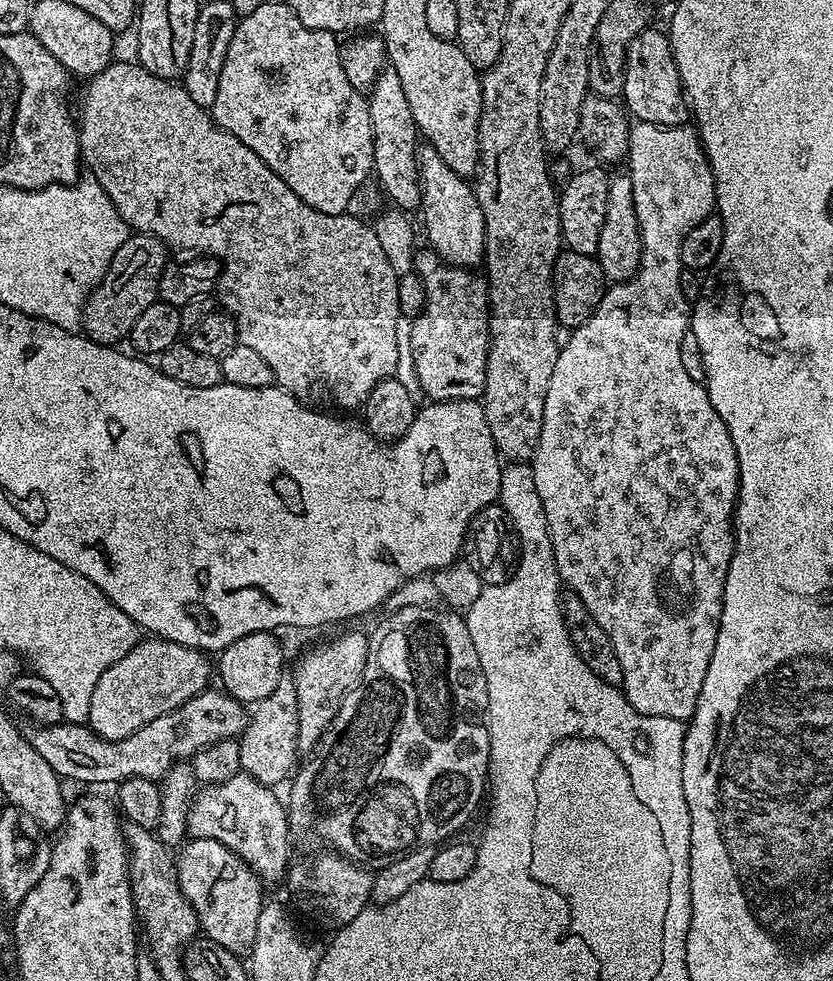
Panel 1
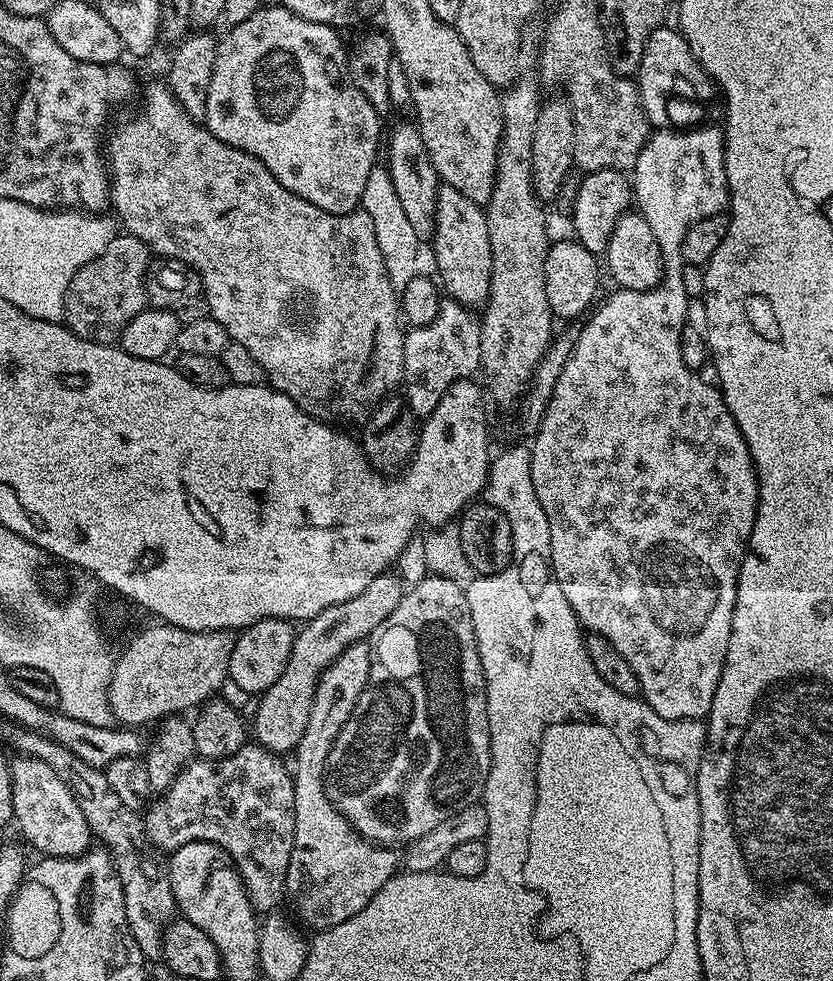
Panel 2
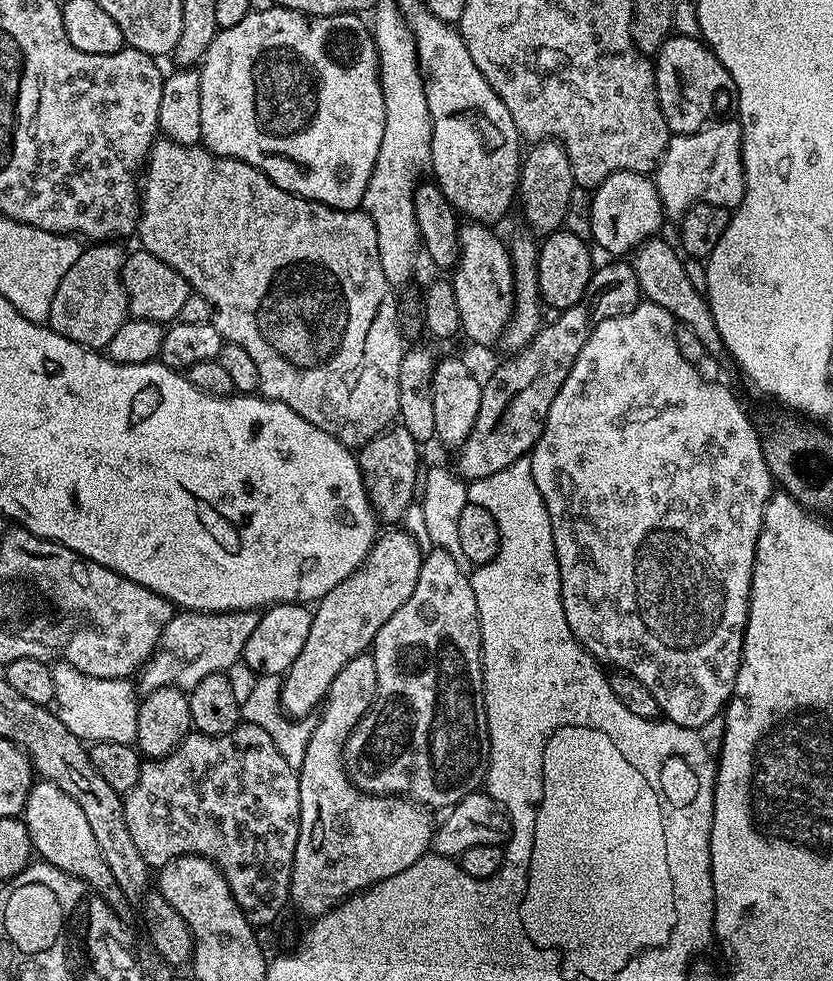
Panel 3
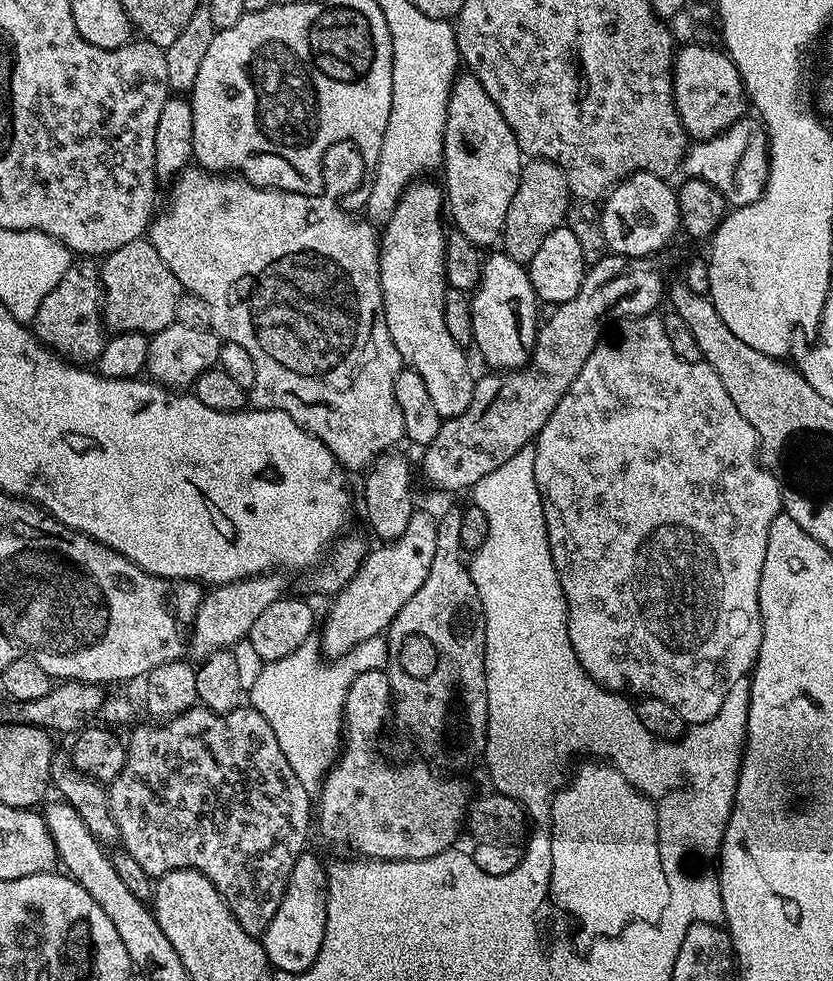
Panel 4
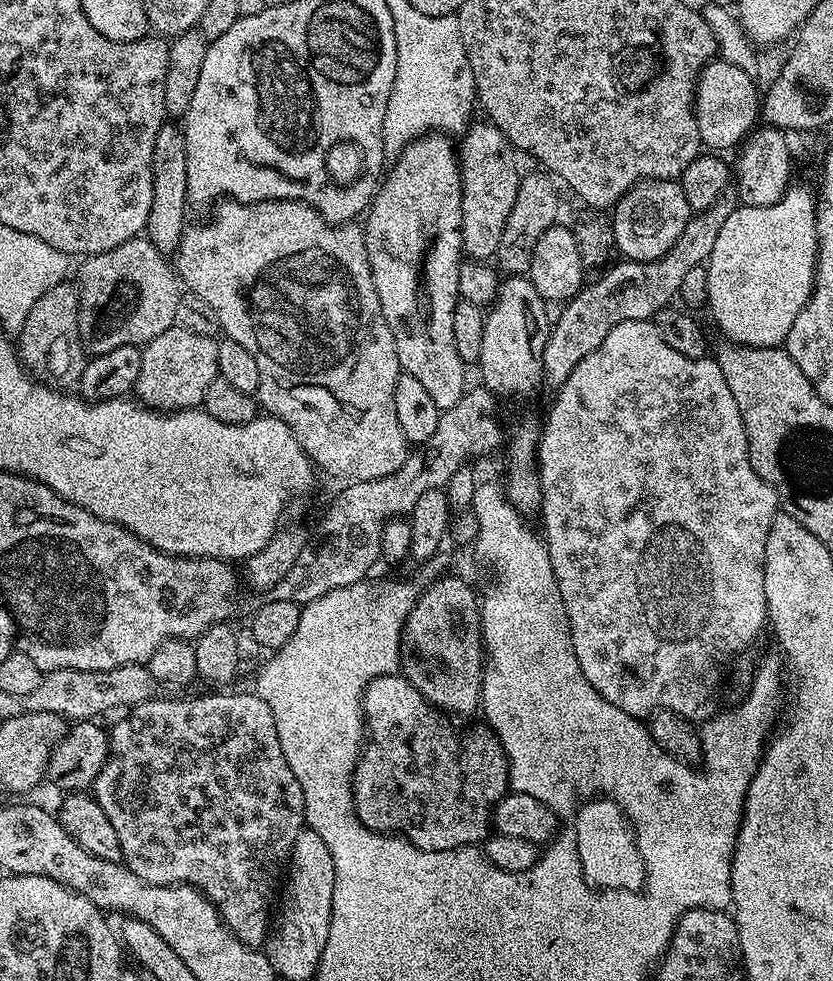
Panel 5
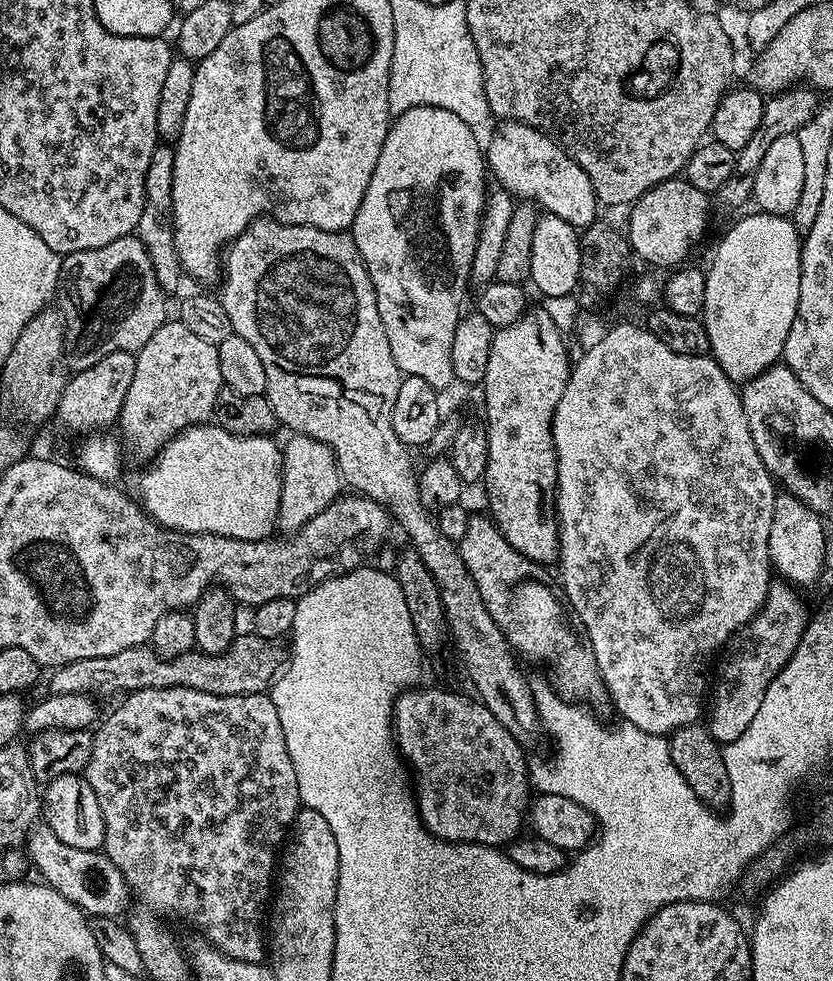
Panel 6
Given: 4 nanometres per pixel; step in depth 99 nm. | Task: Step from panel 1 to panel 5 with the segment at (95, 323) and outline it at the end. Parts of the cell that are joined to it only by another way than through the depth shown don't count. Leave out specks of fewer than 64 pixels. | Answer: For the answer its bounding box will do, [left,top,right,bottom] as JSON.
[18,282,89,390]

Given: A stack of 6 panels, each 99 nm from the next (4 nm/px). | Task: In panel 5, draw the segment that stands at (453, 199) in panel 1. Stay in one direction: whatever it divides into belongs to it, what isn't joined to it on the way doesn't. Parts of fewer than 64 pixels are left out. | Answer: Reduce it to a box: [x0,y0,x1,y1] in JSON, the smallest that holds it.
[478,278,546,397]

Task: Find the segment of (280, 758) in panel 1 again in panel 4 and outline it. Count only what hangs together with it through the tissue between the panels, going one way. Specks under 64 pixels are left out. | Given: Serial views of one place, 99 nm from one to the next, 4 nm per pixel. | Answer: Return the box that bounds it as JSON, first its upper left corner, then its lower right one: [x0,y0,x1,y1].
[318,510,438,658]

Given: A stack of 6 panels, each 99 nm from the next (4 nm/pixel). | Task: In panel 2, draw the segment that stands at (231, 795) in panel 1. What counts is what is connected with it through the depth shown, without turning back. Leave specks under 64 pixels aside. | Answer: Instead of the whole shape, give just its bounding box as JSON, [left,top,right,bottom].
[142,742,294,914]

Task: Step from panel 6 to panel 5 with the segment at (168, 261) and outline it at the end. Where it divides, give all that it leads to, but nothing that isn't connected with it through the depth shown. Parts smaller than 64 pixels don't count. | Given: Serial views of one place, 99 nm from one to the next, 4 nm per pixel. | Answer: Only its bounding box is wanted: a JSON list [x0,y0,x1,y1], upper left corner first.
[146,122,190,258]

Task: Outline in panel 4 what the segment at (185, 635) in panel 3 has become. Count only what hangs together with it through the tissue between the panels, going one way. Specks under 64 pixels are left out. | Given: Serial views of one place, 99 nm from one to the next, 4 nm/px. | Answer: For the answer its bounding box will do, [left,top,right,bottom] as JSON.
[190,571,284,658]

